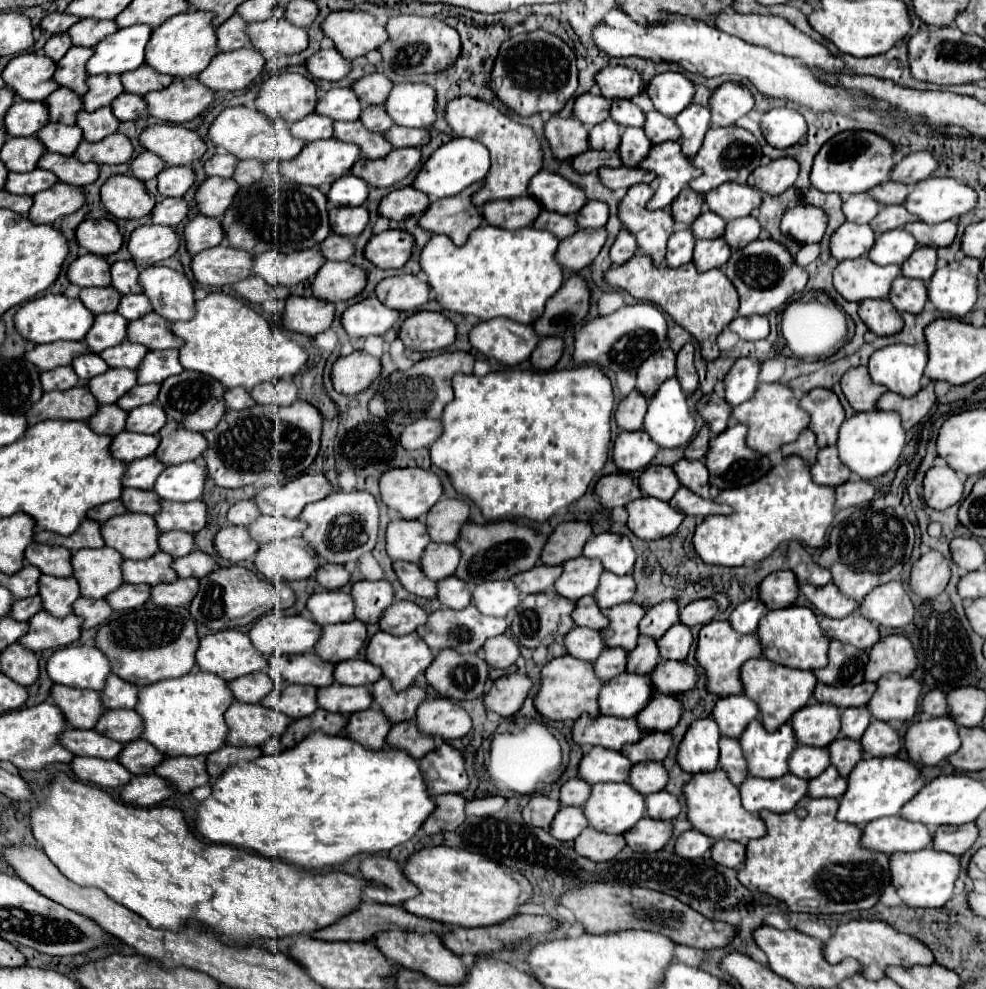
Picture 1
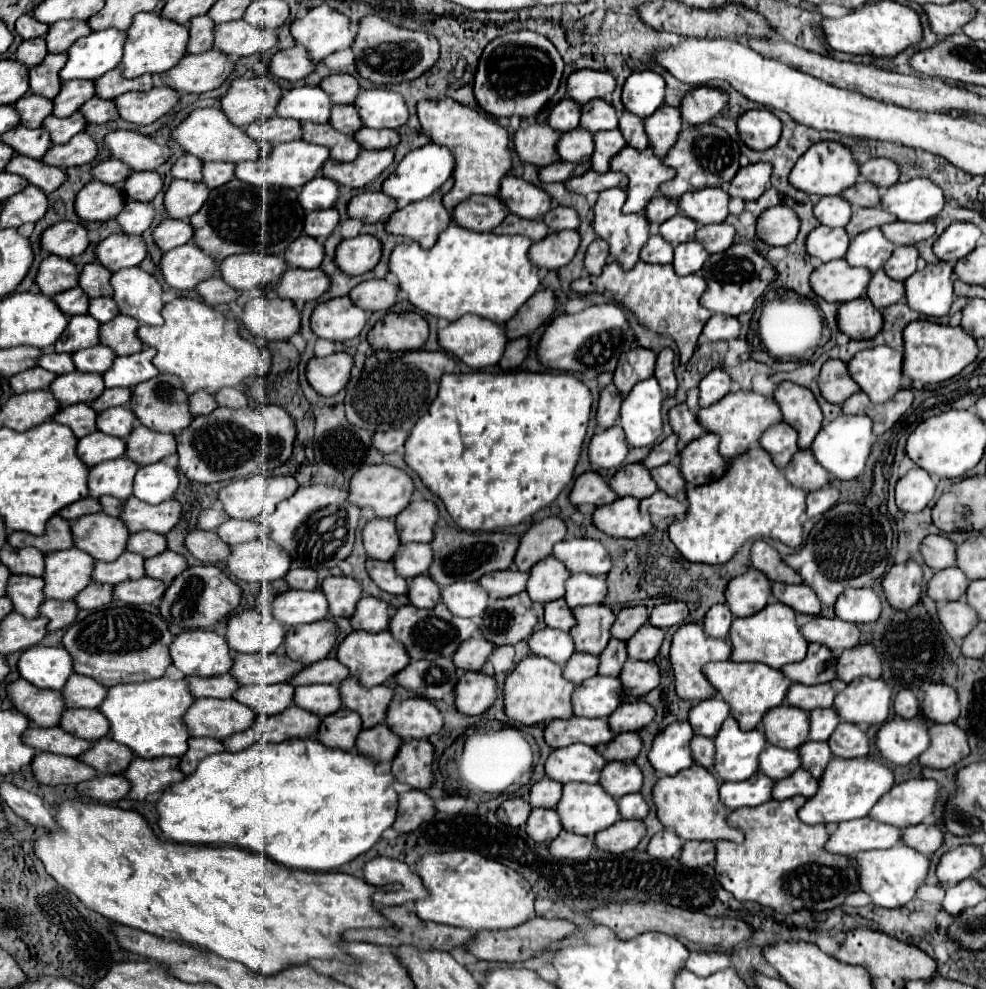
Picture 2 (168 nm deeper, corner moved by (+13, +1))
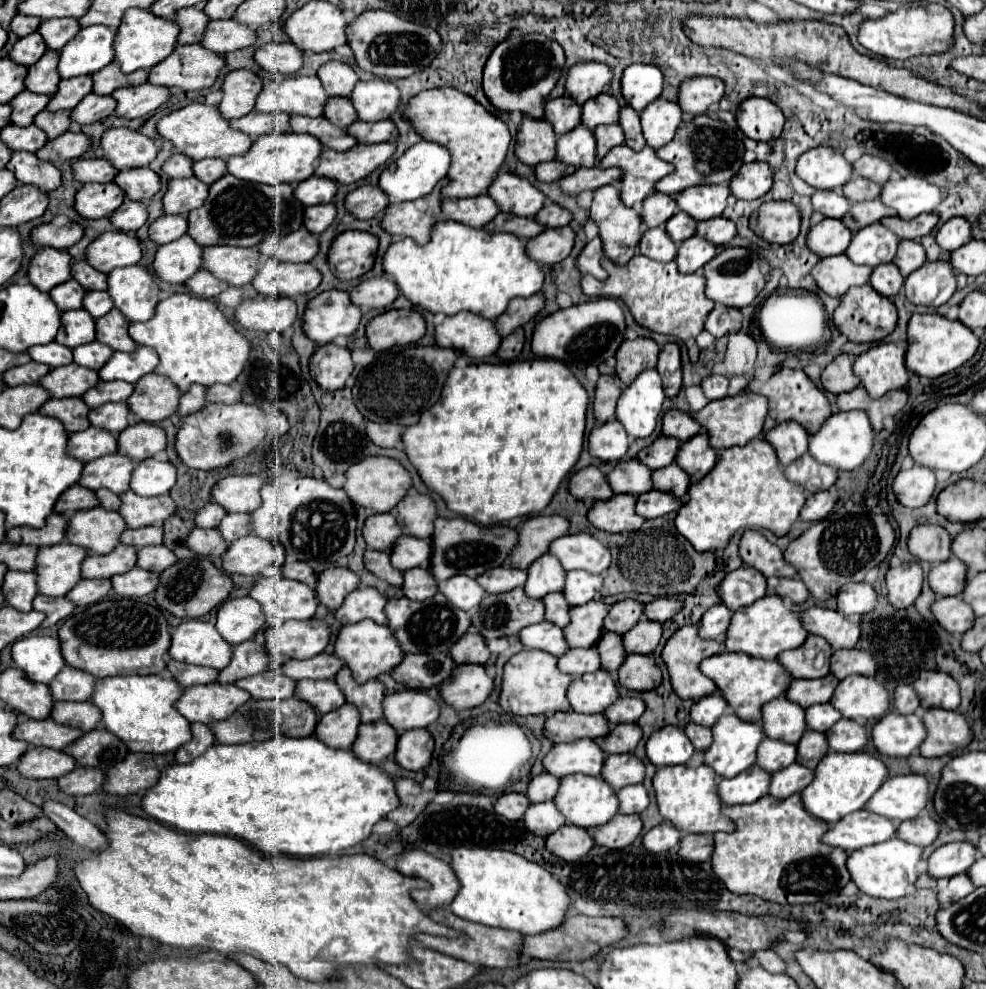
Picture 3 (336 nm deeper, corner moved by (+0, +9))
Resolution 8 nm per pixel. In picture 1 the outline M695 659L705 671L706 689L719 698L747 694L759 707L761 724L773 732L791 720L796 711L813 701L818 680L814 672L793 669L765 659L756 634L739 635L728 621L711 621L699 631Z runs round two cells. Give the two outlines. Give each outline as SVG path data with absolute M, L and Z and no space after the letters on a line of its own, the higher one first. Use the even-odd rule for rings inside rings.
M711 621L699 631L695 659L699 666L705 671L706 689L712 695L719 698L729 695L742 695L742 679L739 678L739 671L743 663L753 658L763 656L762 644L756 634L739 635L738 631L731 628L728 621Z
M765 657L753 658L743 663L739 678L742 679L743 694L747 694L758 705L761 724L770 732L788 723L796 711L813 701L812 695L818 683L812 671L785 667L768 661Z

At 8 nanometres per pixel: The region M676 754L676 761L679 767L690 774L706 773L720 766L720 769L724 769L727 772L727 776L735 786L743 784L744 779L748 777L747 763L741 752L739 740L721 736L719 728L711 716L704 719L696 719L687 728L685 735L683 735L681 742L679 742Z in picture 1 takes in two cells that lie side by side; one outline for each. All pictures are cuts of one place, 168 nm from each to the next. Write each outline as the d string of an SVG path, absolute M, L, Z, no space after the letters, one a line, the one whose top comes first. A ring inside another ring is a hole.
M711 716L696 719L687 728L677 748L677 763L683 771L699 774L713 771L719 764L719 728Z
M722 736L719 738L718 745L720 751L718 766L727 772L727 776L733 785L740 786L748 774L747 763L741 752L739 740Z

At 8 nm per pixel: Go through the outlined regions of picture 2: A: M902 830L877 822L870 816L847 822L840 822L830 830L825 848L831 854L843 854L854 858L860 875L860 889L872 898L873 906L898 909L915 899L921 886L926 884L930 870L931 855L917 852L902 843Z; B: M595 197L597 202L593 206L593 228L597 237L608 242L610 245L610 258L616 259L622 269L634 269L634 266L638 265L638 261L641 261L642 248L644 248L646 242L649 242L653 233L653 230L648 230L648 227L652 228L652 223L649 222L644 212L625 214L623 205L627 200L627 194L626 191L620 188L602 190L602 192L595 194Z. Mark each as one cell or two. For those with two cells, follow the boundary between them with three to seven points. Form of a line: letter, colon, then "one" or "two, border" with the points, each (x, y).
A: two, border (901, 843), (898, 842), (887, 848), (859, 851), (854, 857)
B: one

